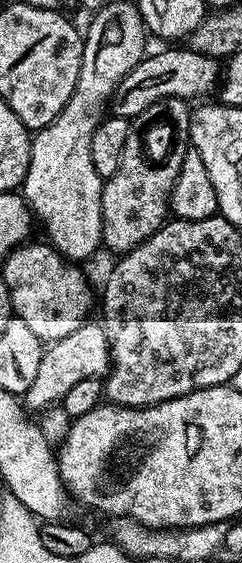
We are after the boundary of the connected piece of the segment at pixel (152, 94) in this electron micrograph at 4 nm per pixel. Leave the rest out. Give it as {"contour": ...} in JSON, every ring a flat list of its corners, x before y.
{"contour":[[168,46,165,52,145,55,130,74,118,86,116,95,110,101,110,108,117,116,139,118,142,110,154,106,159,100,195,101,195,96,215,93,222,80,221,61,203,56,187,46]]}

